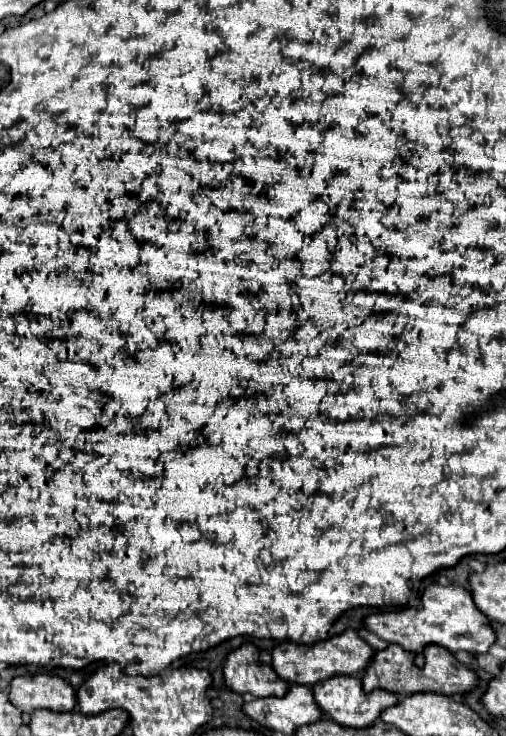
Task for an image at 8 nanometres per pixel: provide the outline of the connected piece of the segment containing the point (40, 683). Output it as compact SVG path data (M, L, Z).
M23 675L13 677L9 701L23 713L35 709L71 711L75 707L75 691L65 679L55 675Z

